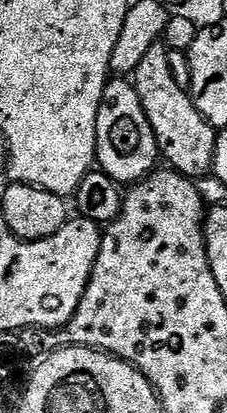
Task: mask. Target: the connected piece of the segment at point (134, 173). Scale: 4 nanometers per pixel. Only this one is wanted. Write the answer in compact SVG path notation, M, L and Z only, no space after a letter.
M111 78L102 94L100 113L96 117L96 163L119 185L136 184L159 166L156 133L152 133L152 125L140 105L140 93L136 93L129 78Z

